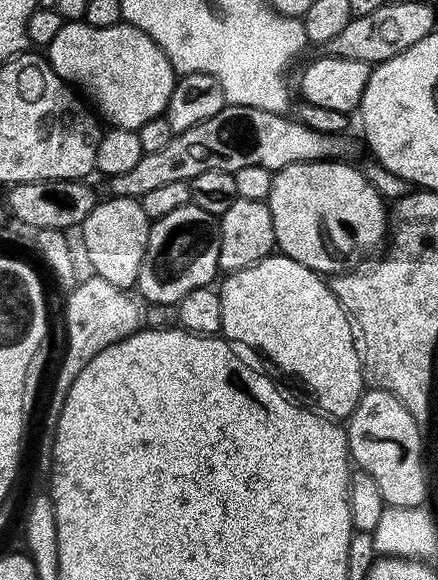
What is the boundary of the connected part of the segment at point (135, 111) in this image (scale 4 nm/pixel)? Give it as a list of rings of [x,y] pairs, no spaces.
[[[65,22],[62,30],[58,30],[58,35],[54,37],[54,42],[48,44],[46,59],[48,65],[67,84],[73,89],[79,90],[91,101],[95,111],[105,121],[109,120],[107,122],[109,125],[118,128],[139,130],[146,122],[161,119],[168,111],[170,94],[178,79],[178,74],[170,66],[164,51],[145,32],[127,22],[105,28],[91,28],[90,25],[83,22]]]

